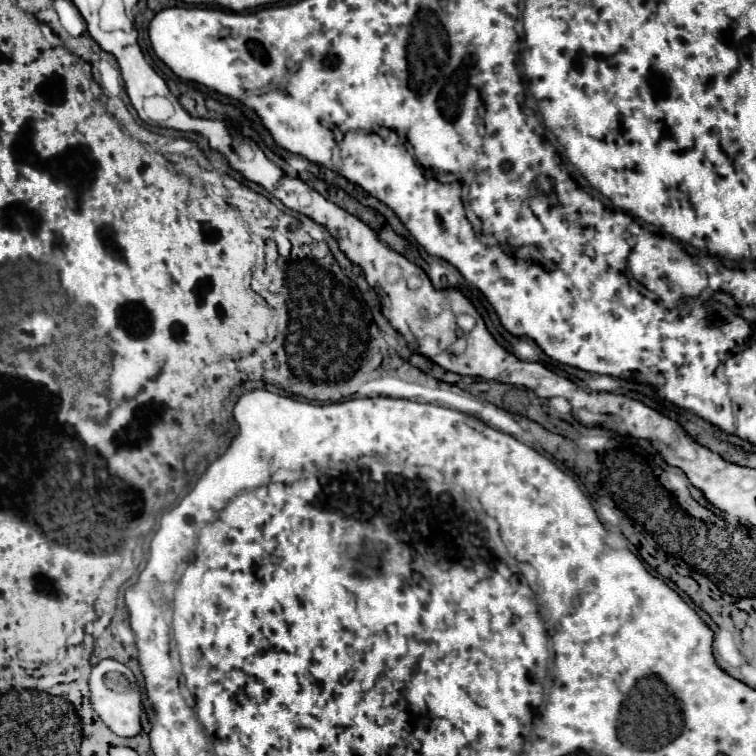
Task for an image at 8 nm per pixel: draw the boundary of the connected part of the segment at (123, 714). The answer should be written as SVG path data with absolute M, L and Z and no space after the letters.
M102 659L90 673L88 679L90 685L90 699L92 707L98 713L98 717L120 737L134 737L140 733L140 711L142 711L142 699L140 699L140 689L136 685L136 677L132 671L122 665L116 659Z

